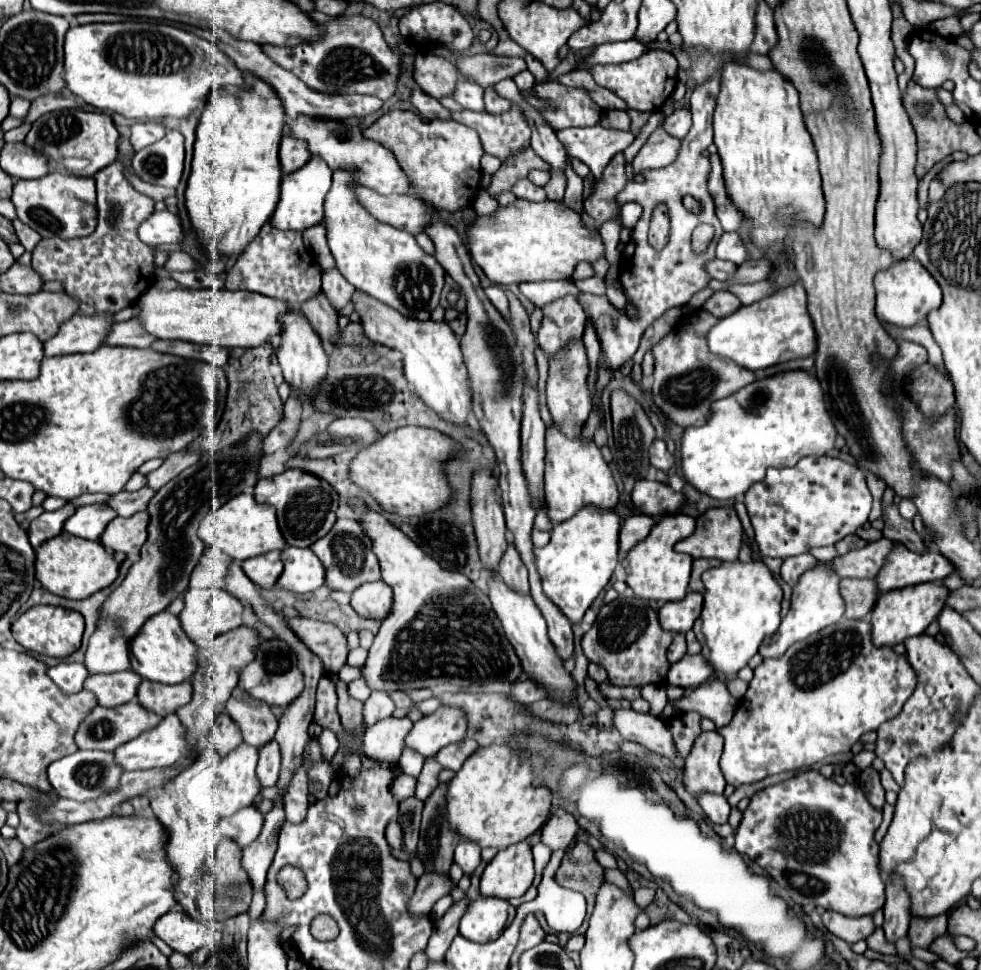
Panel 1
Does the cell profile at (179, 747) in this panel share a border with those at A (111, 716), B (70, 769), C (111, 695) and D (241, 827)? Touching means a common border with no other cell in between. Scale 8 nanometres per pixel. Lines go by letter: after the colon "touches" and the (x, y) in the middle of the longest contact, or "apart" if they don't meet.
A: touches (136, 736)
B: touches (116, 762)
C: apart
D: apart

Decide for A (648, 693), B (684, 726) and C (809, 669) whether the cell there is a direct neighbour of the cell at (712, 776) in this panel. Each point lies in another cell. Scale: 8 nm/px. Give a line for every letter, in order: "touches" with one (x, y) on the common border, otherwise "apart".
A: apart
B: touches (692, 746)
C: touches (720, 757)

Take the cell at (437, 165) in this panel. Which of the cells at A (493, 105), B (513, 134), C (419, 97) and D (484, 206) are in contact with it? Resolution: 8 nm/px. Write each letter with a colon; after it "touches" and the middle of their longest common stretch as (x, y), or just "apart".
A: apart
B: touches (473, 130)
C: touches (431, 119)
D: touches (474, 195)

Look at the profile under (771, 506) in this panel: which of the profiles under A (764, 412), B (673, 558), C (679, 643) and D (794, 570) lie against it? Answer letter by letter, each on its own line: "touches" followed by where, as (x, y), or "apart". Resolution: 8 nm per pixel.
A: touches (780, 467)
B: apart
C: apart
D: touches (795, 555)

